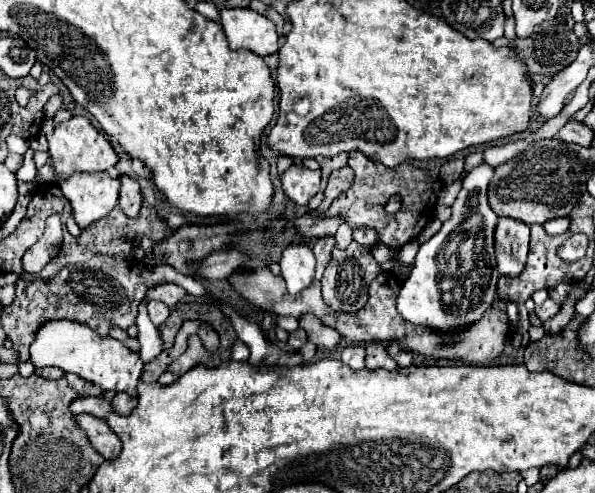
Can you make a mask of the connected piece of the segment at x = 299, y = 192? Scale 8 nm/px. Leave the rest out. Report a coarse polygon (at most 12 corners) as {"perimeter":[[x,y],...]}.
{"perimeter":[[300,163],[282,177],[284,195],[308,205],[318,193],[320,171]]}

